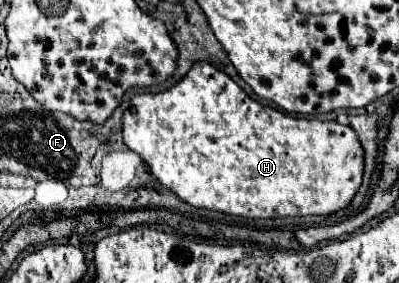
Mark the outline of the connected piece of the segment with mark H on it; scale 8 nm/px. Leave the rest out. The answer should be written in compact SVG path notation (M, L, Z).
M198 61L190 67L190 71L170 89L160 91L160 93L140 93L130 99L130 107L122 115L122 137L128 149L138 153L144 163L148 165L150 173L170 191L174 191L182 201L194 205L194 207L204 207L204 209L214 209L230 215L240 215L240 217L250 217L250 219L274 219L274 217L286 217L286 215L328 215L338 209L344 209L350 205L352 197L356 195L362 175L364 175L364 149L360 147L356 131L352 127L344 127L336 121L318 121L318 119L304 119L304 117L292 117L288 113L282 113L278 109L272 109L268 105L262 105L254 99L250 99L226 73L220 69L212 67L206 61Z

